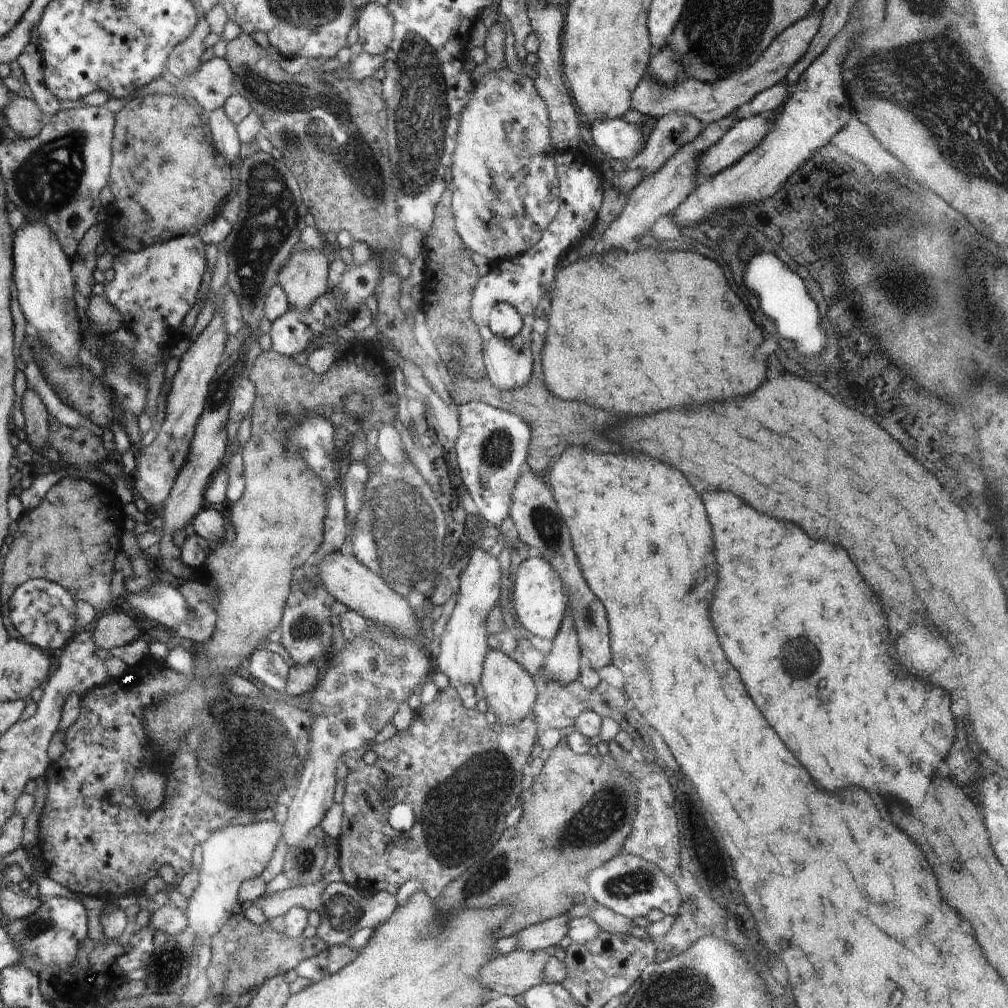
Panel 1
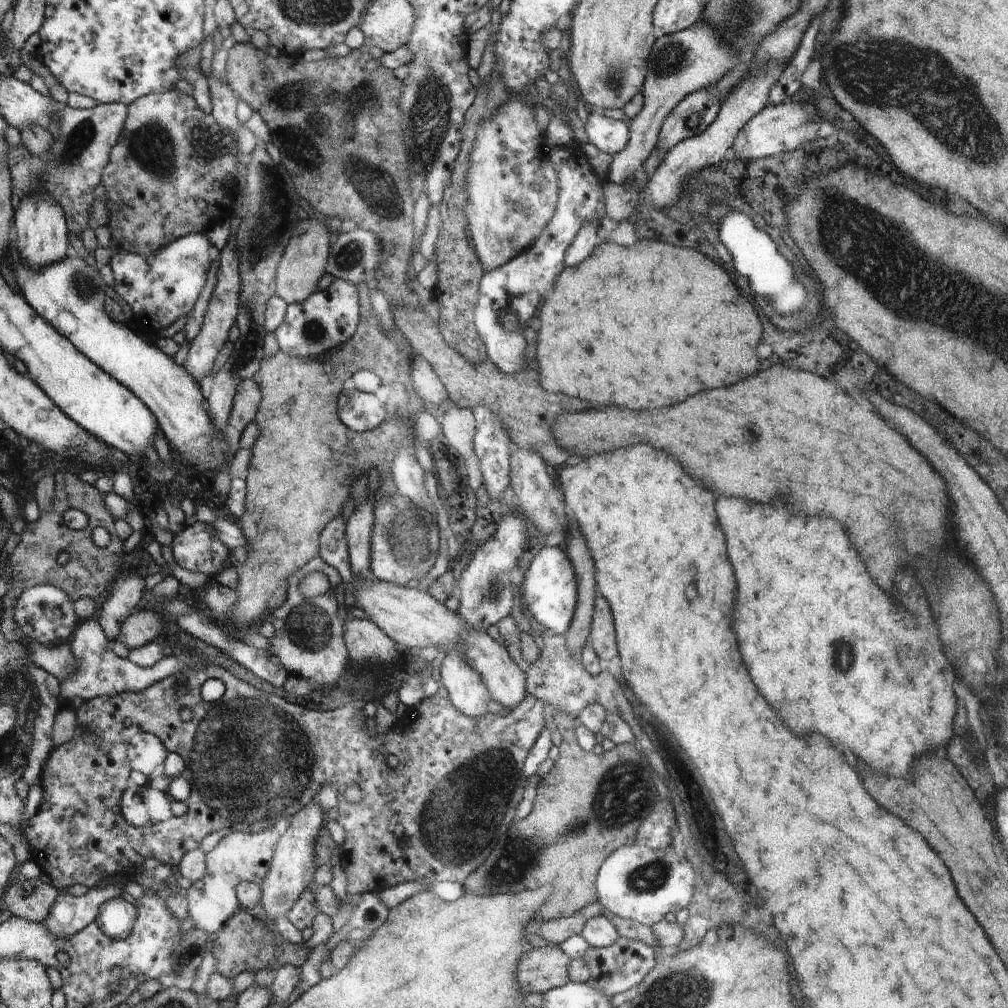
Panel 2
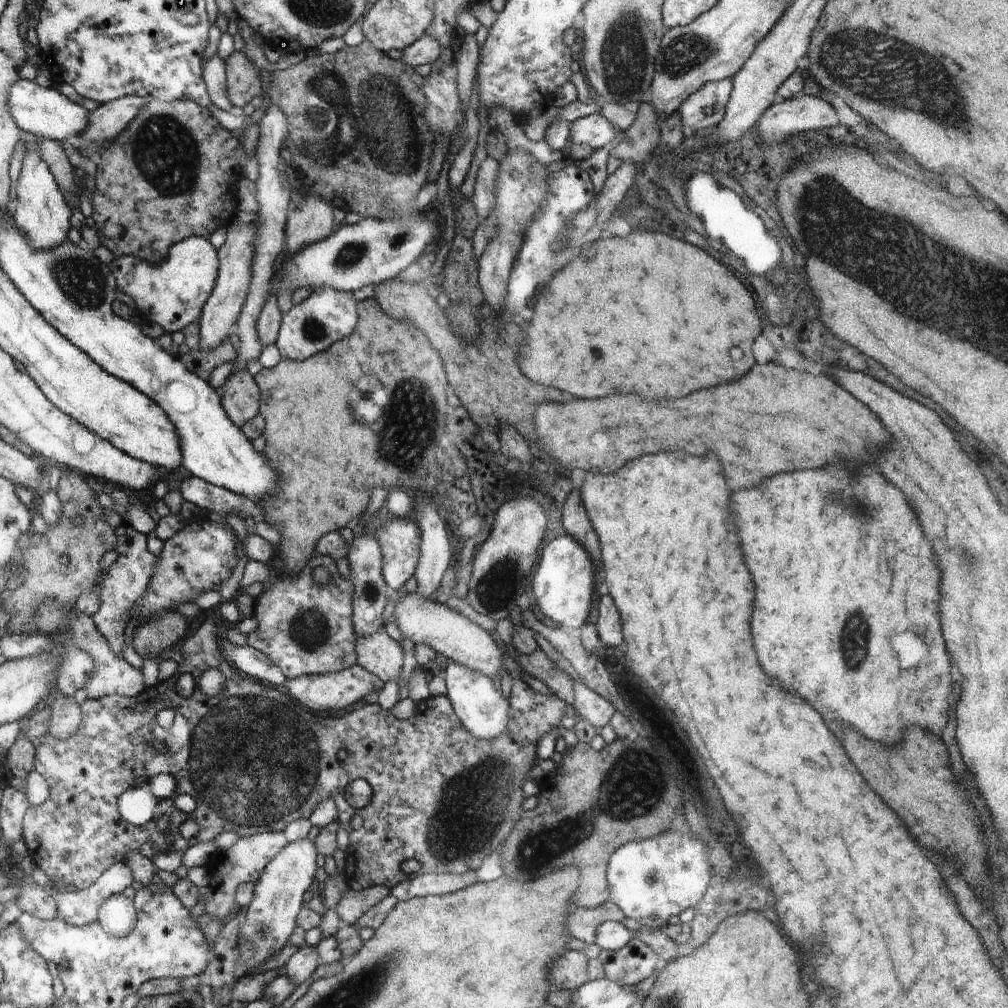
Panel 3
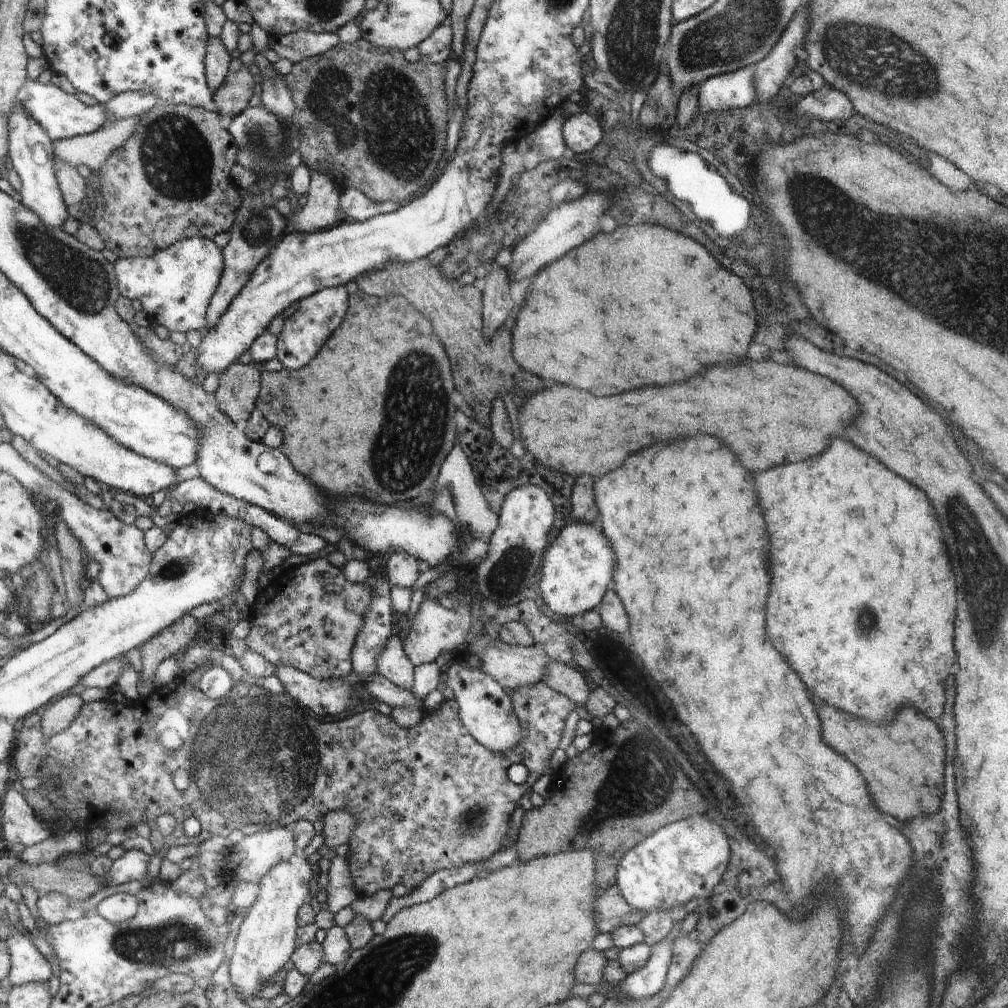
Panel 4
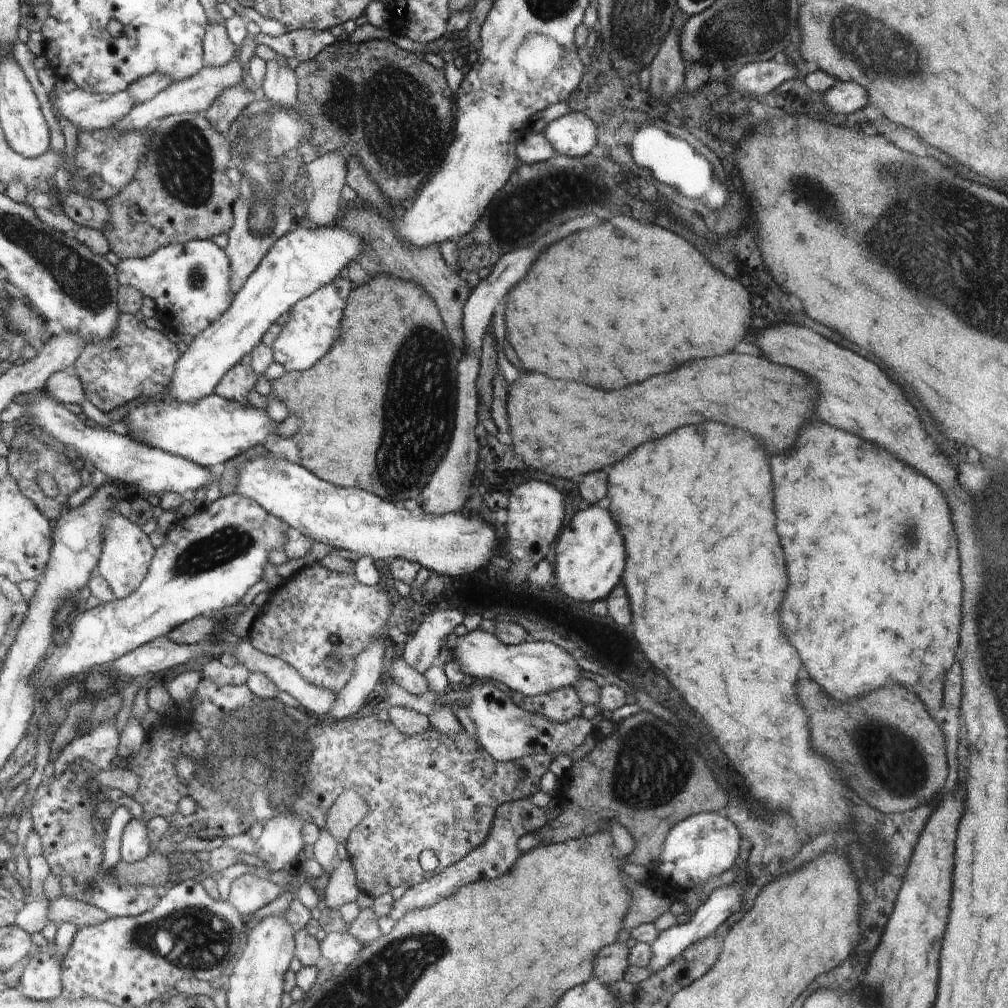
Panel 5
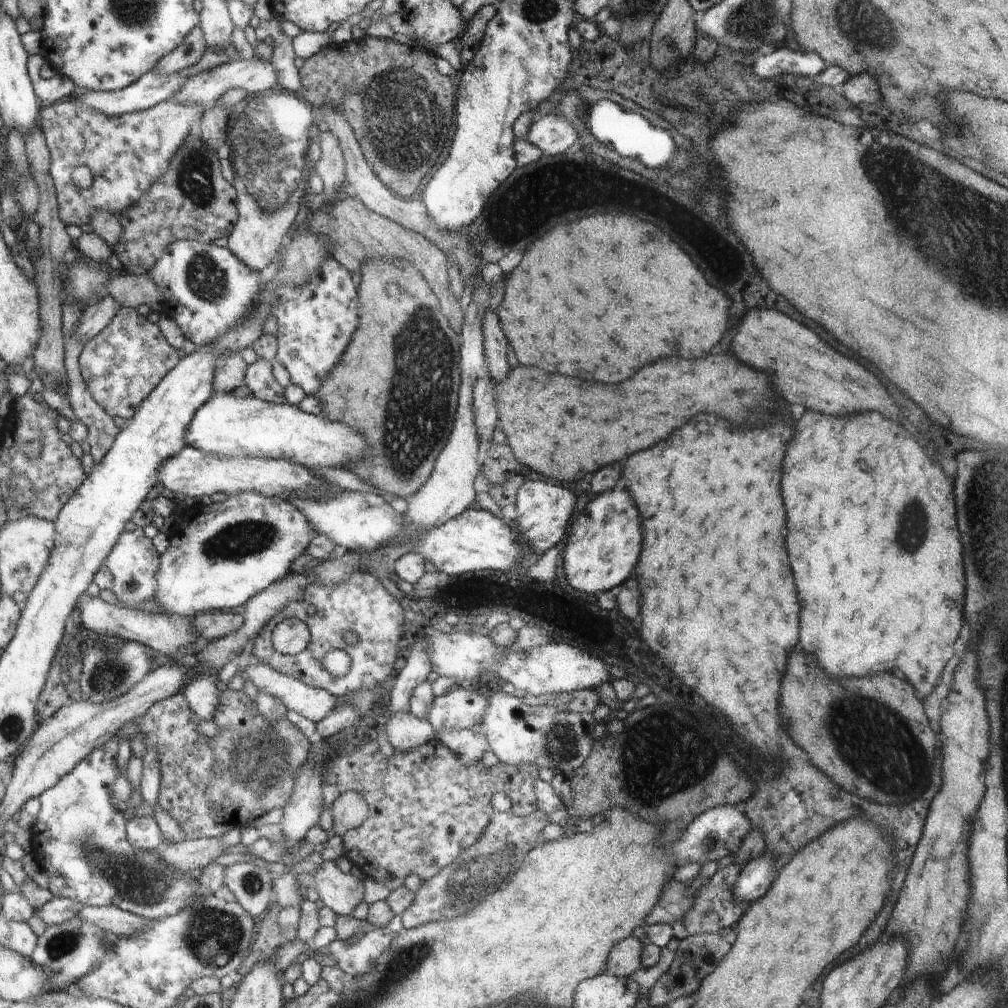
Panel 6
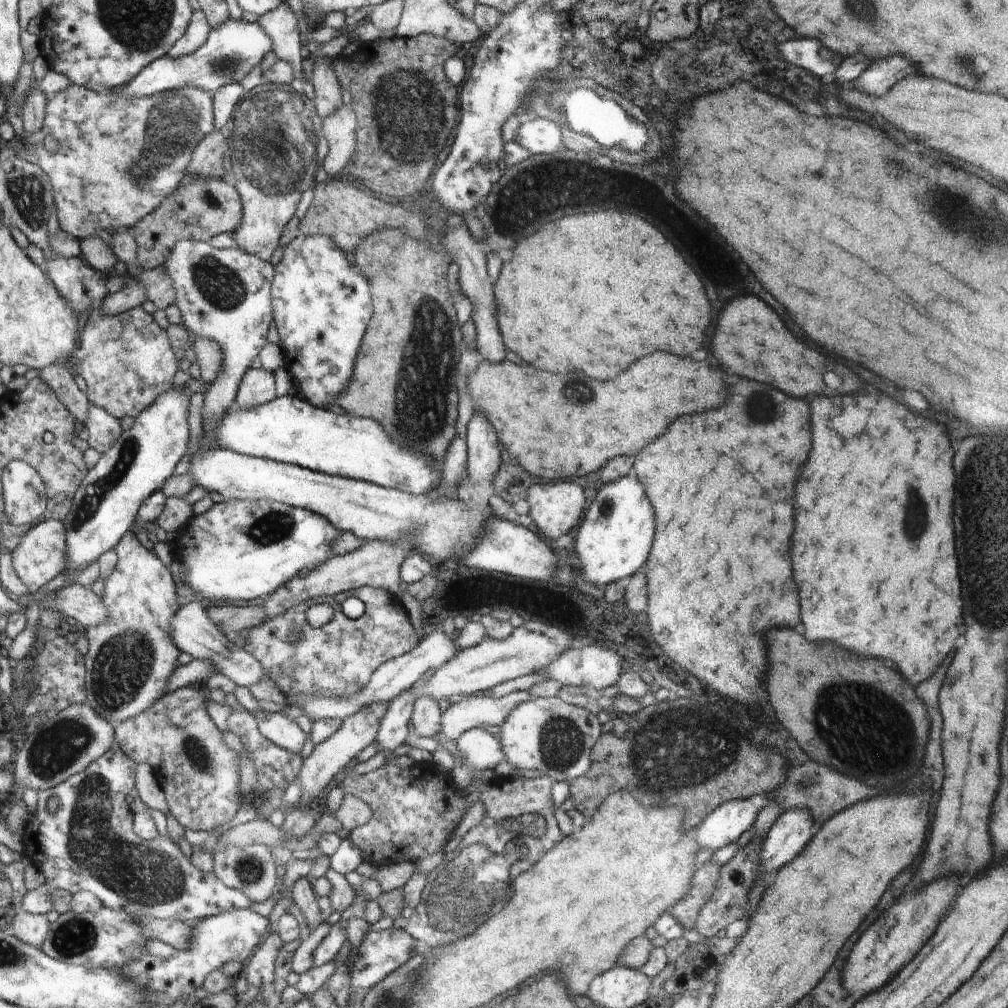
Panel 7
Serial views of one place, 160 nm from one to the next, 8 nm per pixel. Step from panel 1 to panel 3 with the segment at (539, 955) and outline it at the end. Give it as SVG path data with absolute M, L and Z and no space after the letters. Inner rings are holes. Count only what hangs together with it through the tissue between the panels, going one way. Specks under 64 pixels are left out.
M581 951L566 952L558 964L554 964L554 974L552 974L552 984L557 990L574 990L589 982L586 964L589 958Z

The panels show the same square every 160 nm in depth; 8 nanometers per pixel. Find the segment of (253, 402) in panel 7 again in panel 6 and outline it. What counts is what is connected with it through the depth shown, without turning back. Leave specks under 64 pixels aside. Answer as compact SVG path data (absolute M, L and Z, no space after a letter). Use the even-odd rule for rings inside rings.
M264 358L250 364L245 376L245 386L250 388L253 397L274 404L286 404L285 390L274 380L272 366Z

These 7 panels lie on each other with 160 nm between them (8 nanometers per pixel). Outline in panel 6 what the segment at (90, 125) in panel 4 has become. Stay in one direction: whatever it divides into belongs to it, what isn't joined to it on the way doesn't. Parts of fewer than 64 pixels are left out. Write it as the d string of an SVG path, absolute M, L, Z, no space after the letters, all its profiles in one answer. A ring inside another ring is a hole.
M207 48L206 52L203 52L203 58L198 62L198 64L192 64L190 68L186 70L180 70L176 74L168 74L168 76L156 76L153 71L150 71L147 75L144 75L137 81L137 83L130 84L129 87L118 91L81 91L75 97L77 97L78 102L82 102L84 106L92 108L92 110L98 110L106 116L112 116L114 118L118 116L124 116L124 114L132 114L132 112L142 112L142 110L148 110L152 106L156 106L160 102L171 100L174 98L174 94L178 90L182 90L184 82L188 78L192 78L194 74L198 72L204 72L204 70L210 70L218 64L225 64L228 62L230 56L234 57L236 54L229 49L227 52L222 52L222 50L212 50L212 48Z

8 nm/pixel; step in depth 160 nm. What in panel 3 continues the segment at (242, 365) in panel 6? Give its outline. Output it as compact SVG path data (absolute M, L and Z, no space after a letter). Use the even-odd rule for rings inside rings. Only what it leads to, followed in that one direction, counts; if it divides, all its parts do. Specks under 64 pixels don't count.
M237 370L227 379L225 384L220 388L220 398L229 420L242 429L242 424L256 417L258 414L258 388L256 378L250 376L248 370Z

